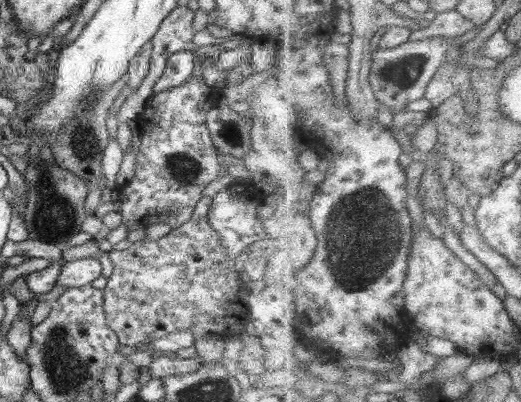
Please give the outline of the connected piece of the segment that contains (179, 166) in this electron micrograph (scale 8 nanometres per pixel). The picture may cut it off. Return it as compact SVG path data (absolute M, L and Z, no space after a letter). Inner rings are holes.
M192 75L179 86L152 92L149 105L136 118L142 140L135 181L117 188L123 192L119 213L131 230L153 223L168 223L172 229L183 225L193 215L201 191L224 173L206 124L207 112L220 103L219 90Z

